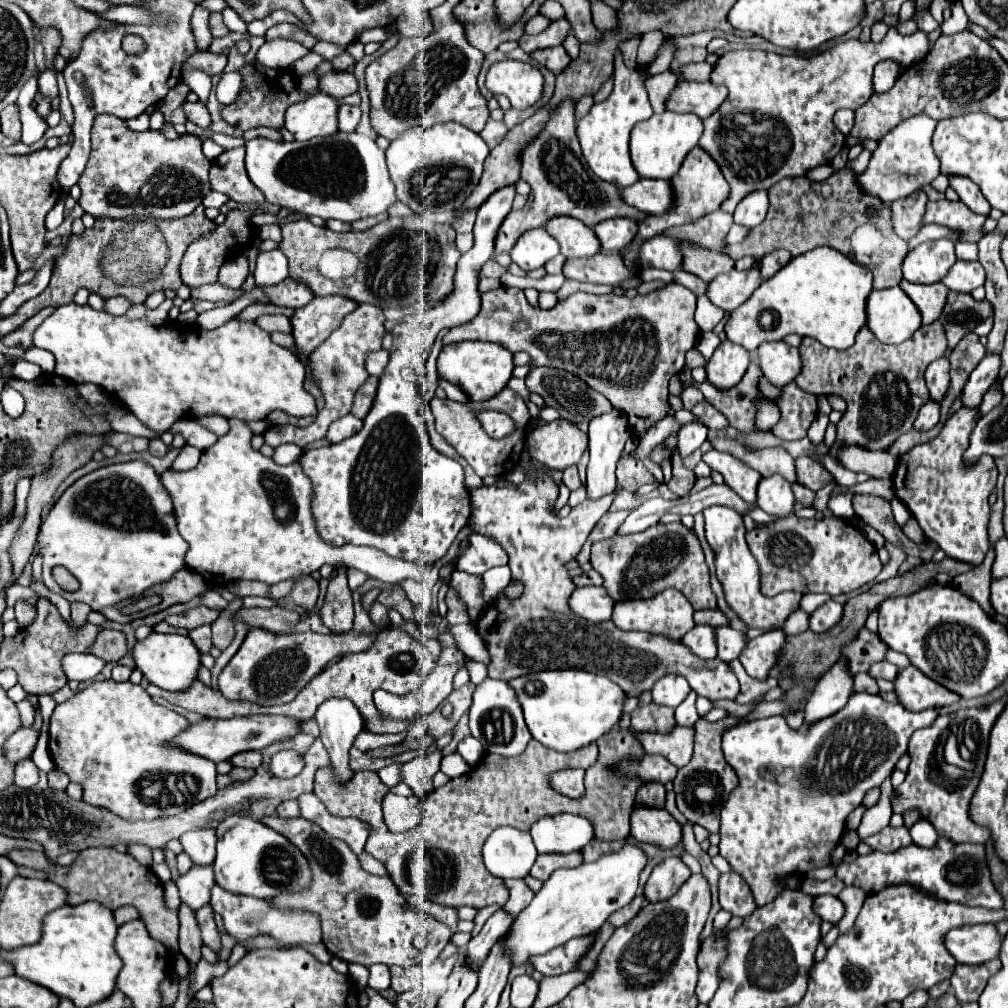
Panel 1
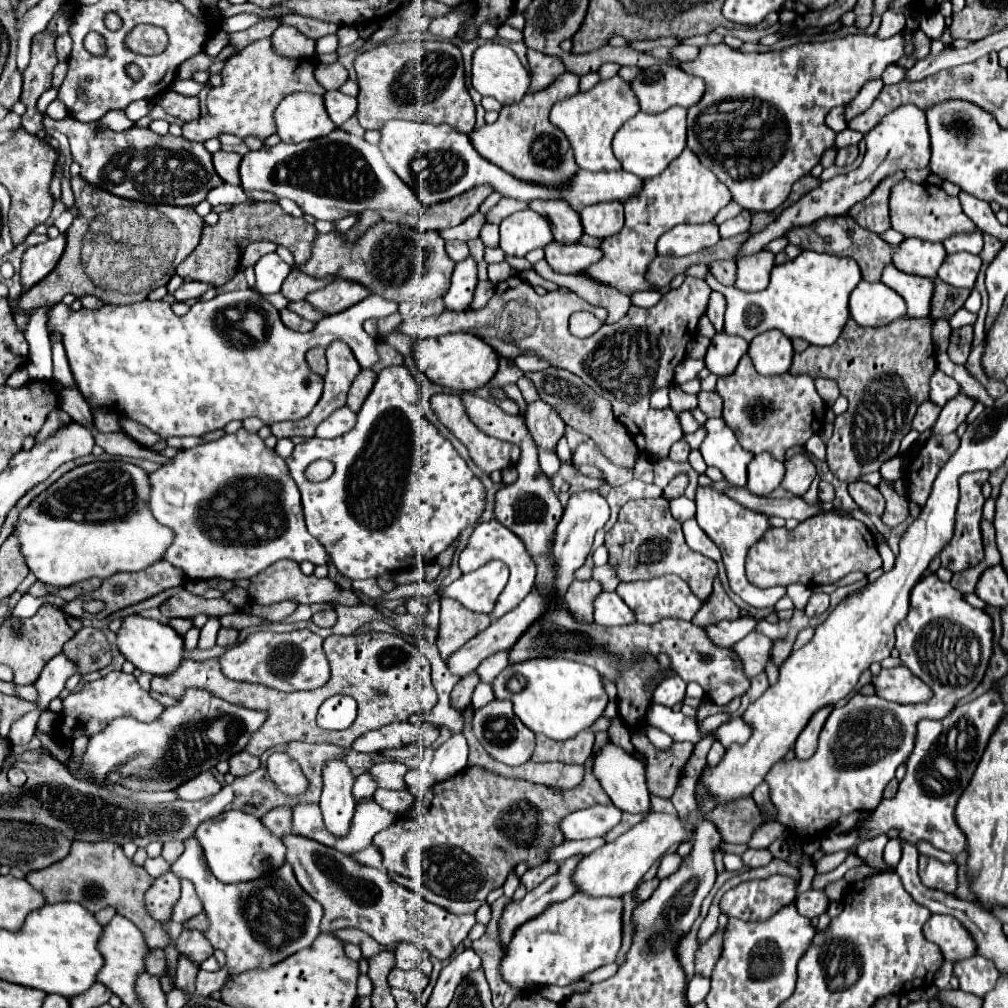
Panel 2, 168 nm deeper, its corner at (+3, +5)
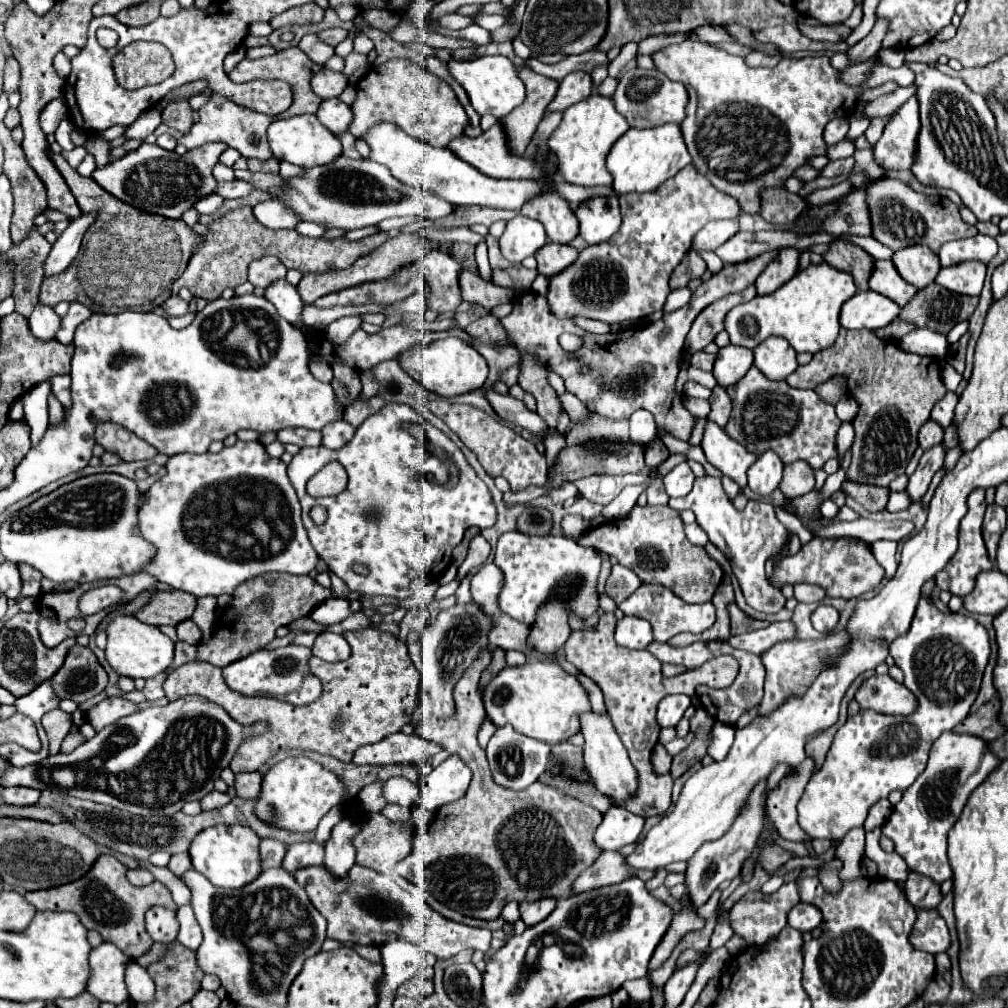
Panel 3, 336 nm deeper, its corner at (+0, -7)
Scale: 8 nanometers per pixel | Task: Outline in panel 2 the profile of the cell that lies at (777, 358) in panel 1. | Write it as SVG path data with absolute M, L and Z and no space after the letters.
M772 329L768 333L756 335L750 341L748 355L760 375L782 375L792 365L794 349L782 331Z

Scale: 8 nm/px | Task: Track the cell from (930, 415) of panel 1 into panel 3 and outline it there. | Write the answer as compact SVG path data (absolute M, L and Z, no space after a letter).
M927 421L921 431L919 431L919 447L921 449L931 449L943 441L943 429L935 421Z

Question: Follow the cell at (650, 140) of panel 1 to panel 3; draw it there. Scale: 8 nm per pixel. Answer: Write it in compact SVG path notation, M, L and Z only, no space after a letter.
M675 123L651 129L629 129L615 141L615 147L611 147L607 155L607 169L613 175L613 187L617 195L655 191L661 183L691 163L692 158L683 143L681 129Z

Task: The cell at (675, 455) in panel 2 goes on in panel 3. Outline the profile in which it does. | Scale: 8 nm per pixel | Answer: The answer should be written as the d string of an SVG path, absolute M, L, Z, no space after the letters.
M681 463L681 465L677 465L677 467L663 479L663 483L665 483L665 493L667 493L669 497L683 497L683 495L687 495L687 493L691 491L693 481L695 481L693 471L689 469L687 463Z

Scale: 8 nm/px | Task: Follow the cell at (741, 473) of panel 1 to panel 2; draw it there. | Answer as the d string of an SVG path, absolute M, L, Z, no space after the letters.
M708 419L706 429L708 435L700 445L700 453L706 465L718 467L728 483L746 487L746 469L754 455L740 447L736 435L724 423L724 419Z

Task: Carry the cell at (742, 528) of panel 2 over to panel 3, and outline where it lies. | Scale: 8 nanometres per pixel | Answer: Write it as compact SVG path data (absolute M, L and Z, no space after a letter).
M695 477L693 489L689 495L681 499L671 499L669 505L673 509L691 509L697 517L697 523L701 529L709 535L709 541L719 547L725 557L731 561L731 569L743 589L745 601L763 613L777 613L785 607L785 597L779 589L771 585L771 581L765 575L765 563L773 553L781 549L781 545L787 541L787 529L779 523L775 517L773 505L765 501L749 501L745 511L737 511L729 497L723 491L719 477Z

